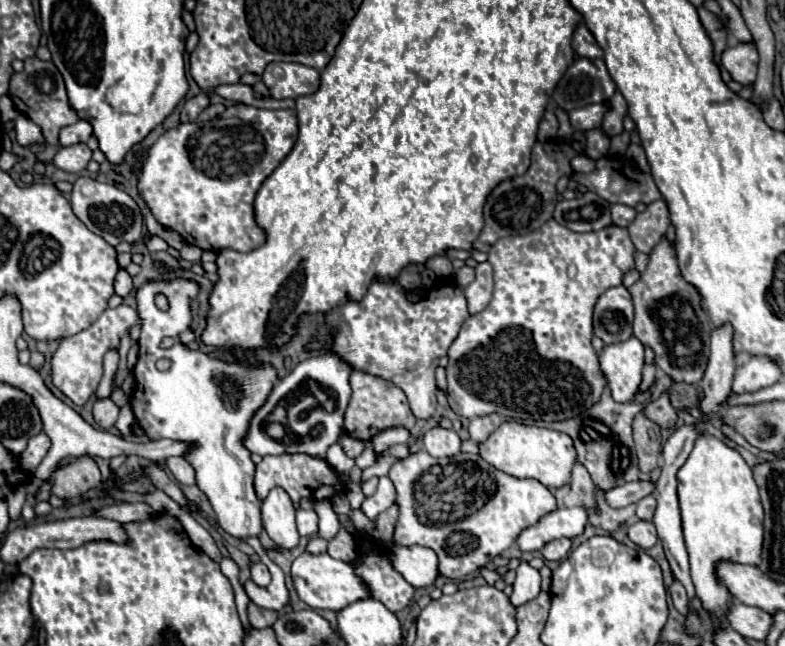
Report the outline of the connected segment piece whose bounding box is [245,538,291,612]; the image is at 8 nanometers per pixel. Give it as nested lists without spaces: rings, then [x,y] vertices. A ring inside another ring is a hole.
[[[251,538],[251,540],[247,540],[247,542],[255,548],[255,552],[259,554],[259,560],[269,568],[273,580],[271,580],[271,584],[269,584],[267,588],[259,588],[259,586],[253,584],[251,580],[247,580],[247,582],[245,582],[245,592],[247,592],[249,600],[255,602],[259,608],[267,608],[267,610],[279,612],[281,608],[289,606],[289,602],[291,602],[289,588],[287,588],[287,584],[285,584],[285,574],[283,574],[283,570],[281,570],[275,562],[269,560],[269,556],[265,554],[263,546],[259,544],[259,540]]]

